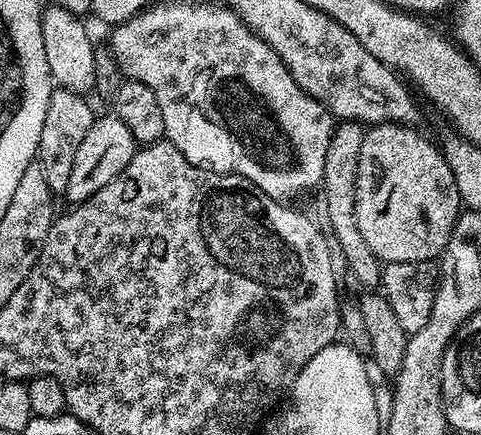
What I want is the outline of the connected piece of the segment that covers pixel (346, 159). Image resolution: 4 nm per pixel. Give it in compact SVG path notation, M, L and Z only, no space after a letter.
M340 121L332 130L330 147L326 151L324 168L324 213L328 216L327 228L335 248L344 256L352 277L361 285L361 290L376 291L380 289L380 270L382 262L370 251L366 239L362 239L362 230L358 228L356 218L356 184L358 183L358 151L362 151L362 139L366 129L359 121Z

